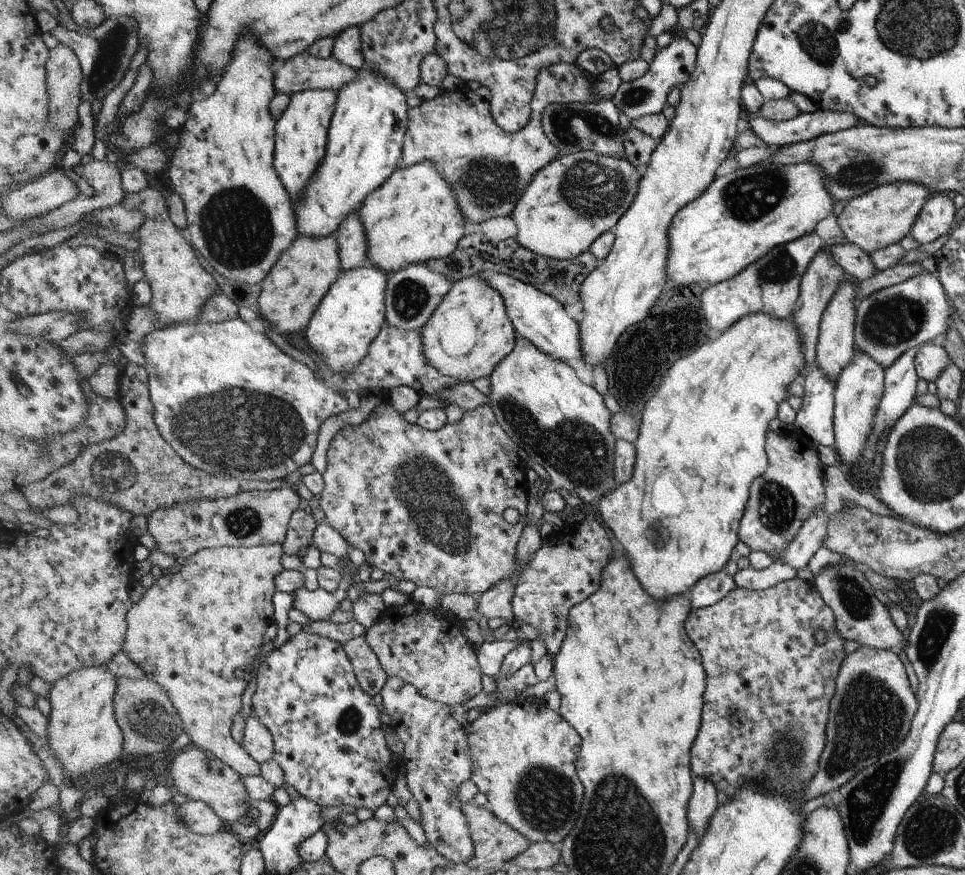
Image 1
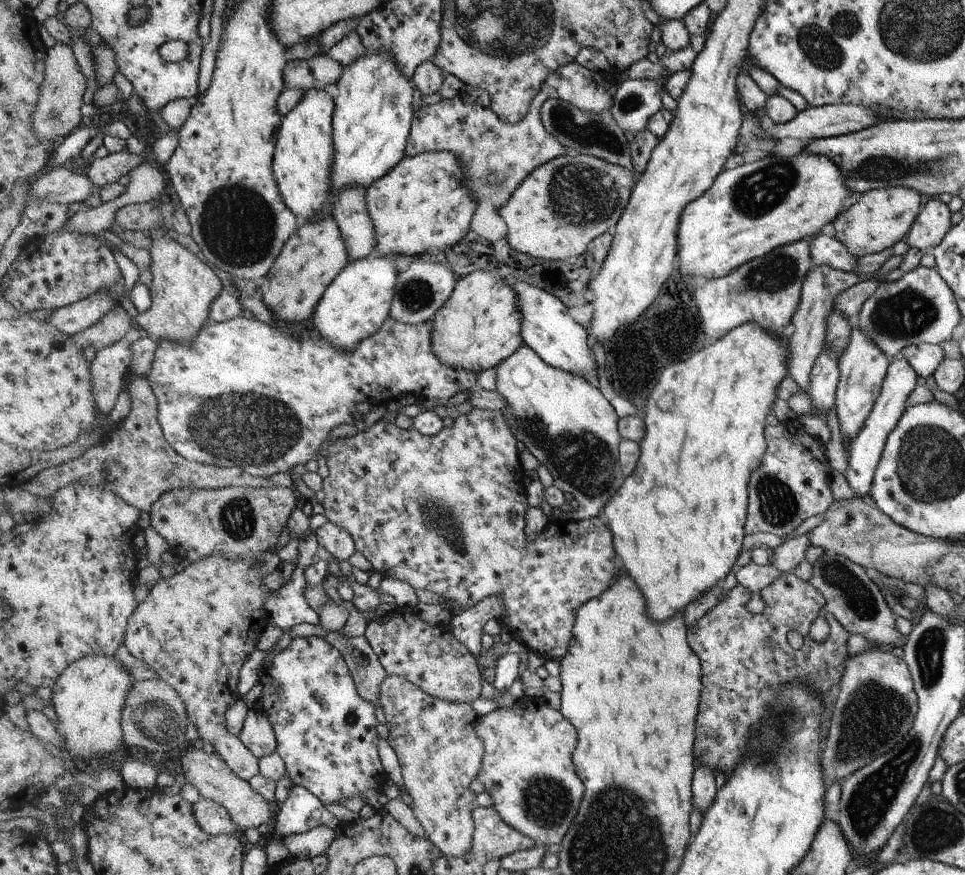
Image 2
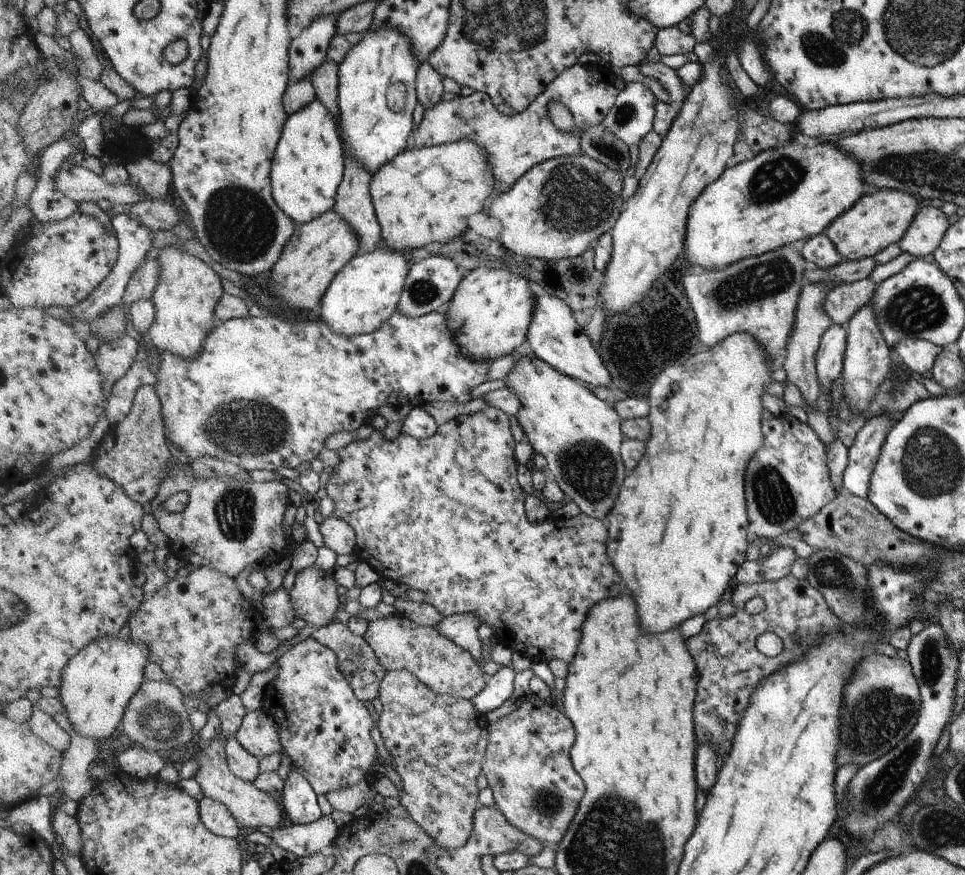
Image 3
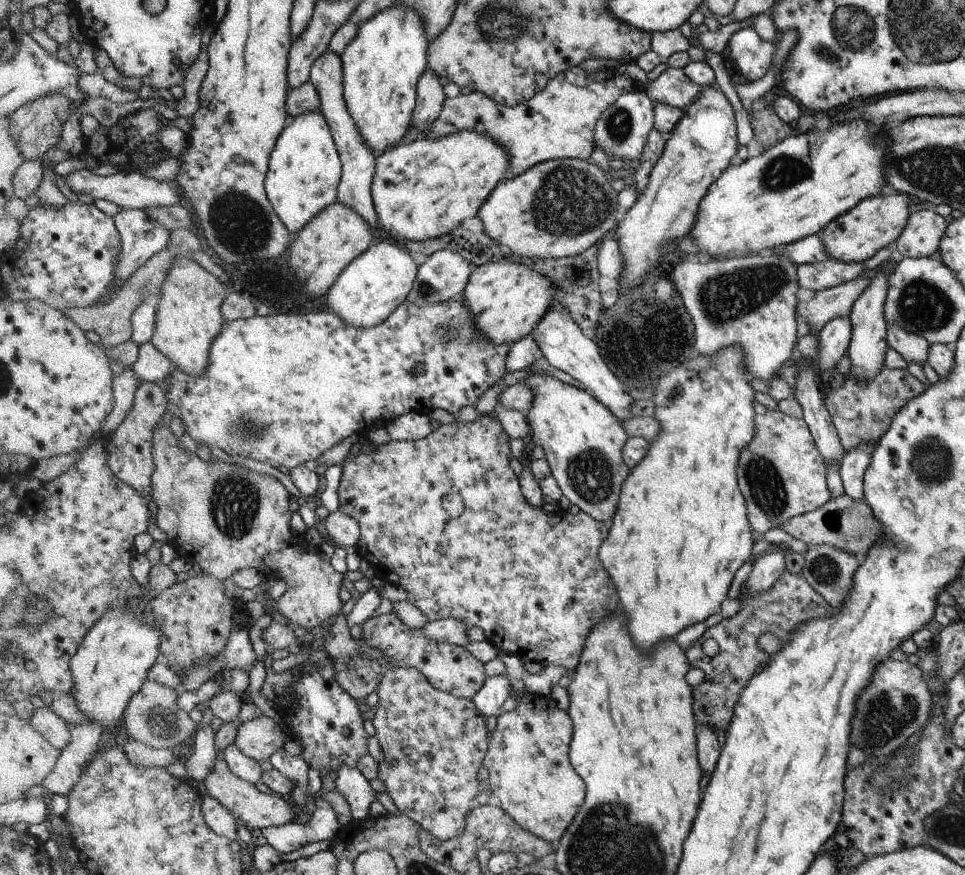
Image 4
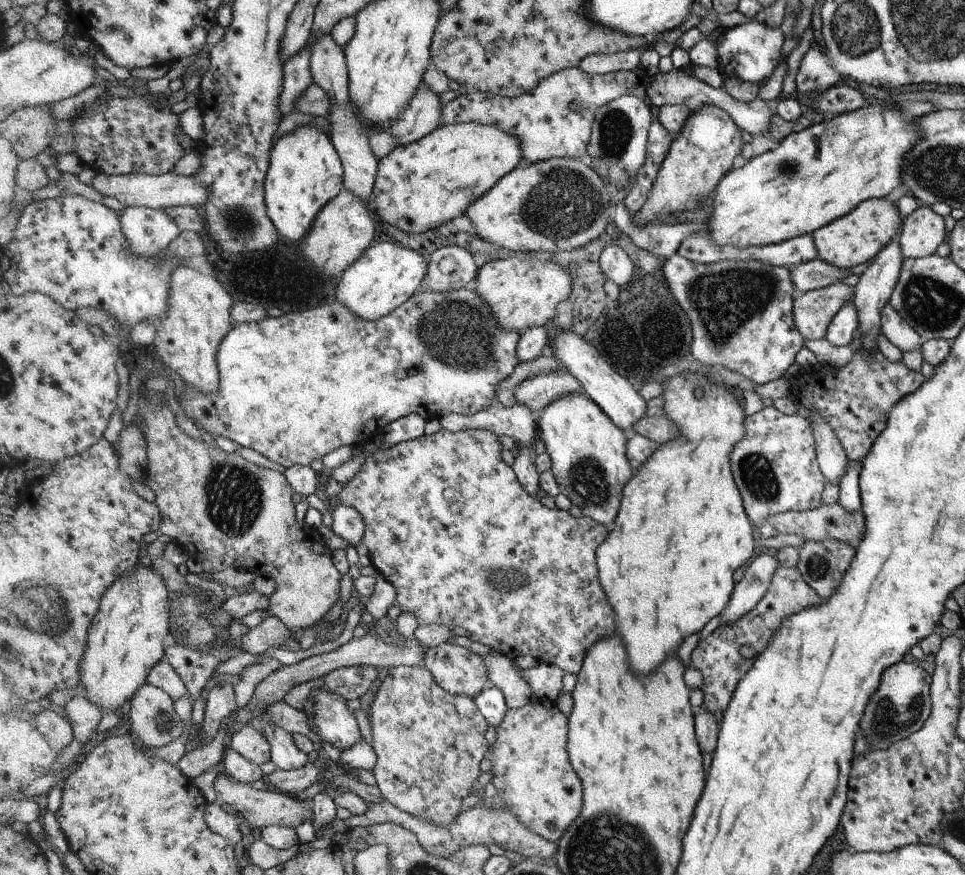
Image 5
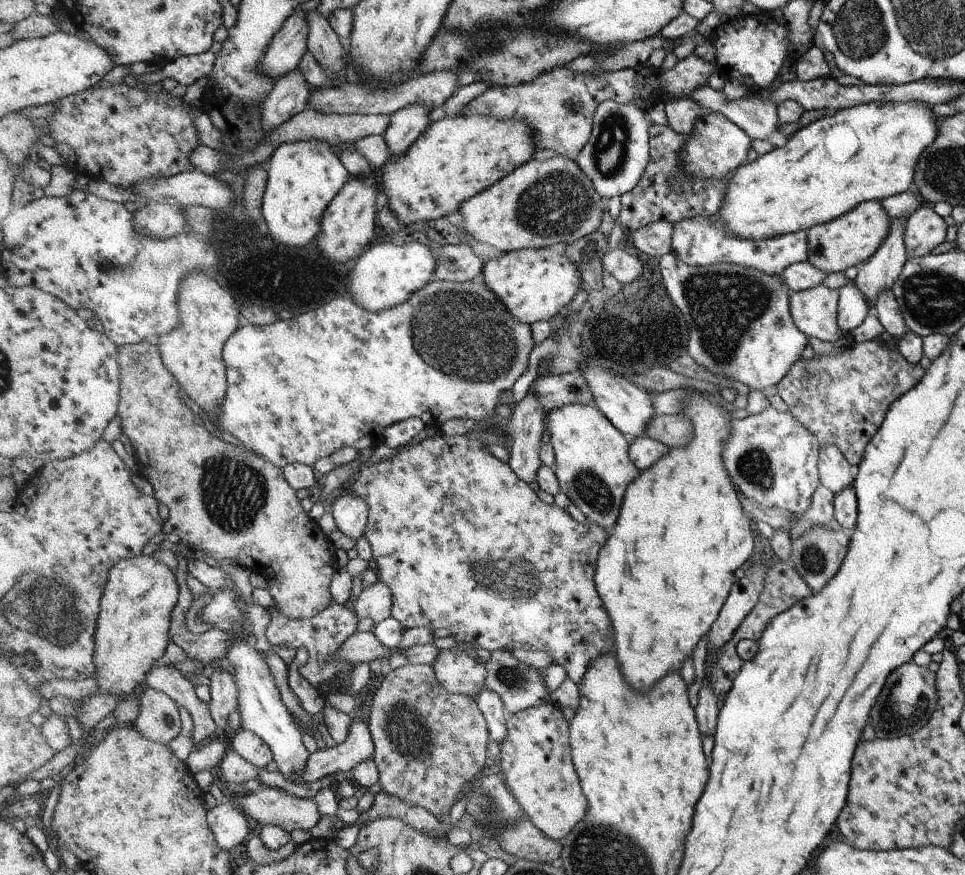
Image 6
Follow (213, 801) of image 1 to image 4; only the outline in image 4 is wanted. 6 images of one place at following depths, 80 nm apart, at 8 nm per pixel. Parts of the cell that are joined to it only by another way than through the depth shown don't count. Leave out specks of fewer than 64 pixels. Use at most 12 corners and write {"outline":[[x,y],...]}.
{"outline":[[251,699],[222,723],[210,794],[254,830],[296,823],[299,811],[230,771],[238,726],[262,715]]}

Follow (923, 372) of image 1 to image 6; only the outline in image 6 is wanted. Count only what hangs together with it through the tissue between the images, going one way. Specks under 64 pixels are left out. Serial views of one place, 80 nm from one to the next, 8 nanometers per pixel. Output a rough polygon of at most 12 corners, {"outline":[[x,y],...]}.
{"outline":[[884,291],[873,306],[880,324],[894,338],[911,330],[893,291]]}

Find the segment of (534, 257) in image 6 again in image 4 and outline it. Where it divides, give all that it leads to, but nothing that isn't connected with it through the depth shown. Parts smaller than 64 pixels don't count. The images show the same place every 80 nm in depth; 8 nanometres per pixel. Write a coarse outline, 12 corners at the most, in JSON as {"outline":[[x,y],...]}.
{"outline":[[475,268],[463,293],[478,330],[514,345],[556,302],[540,270]]}

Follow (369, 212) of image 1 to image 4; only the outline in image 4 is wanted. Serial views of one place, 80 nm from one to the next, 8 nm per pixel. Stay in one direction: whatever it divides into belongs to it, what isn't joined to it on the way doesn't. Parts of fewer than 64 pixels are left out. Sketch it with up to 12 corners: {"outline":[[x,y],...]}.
{"outline":[[476,130],[378,154],[381,234],[432,240],[476,217],[513,165]]}

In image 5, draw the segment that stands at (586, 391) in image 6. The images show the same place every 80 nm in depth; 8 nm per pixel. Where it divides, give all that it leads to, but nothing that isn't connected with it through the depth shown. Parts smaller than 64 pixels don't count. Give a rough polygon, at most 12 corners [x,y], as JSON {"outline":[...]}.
{"outline":[[570,372],[530,377],[513,391],[538,415],[584,389]]}

